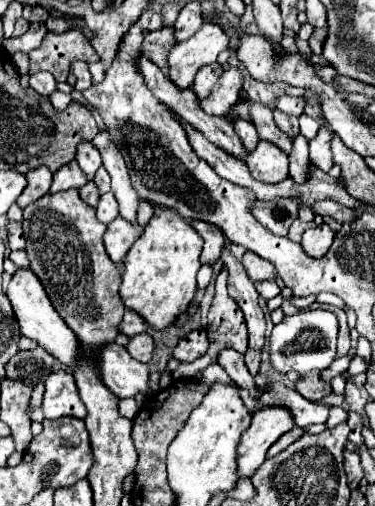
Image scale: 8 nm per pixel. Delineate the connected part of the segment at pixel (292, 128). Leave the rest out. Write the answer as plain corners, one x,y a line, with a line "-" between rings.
273,110
273,116
275,116
275,124
279,126
279,130
283,130
285,134
289,134
291,138
295,138
297,134
300,134
299,122
297,118
291,118
279,110

